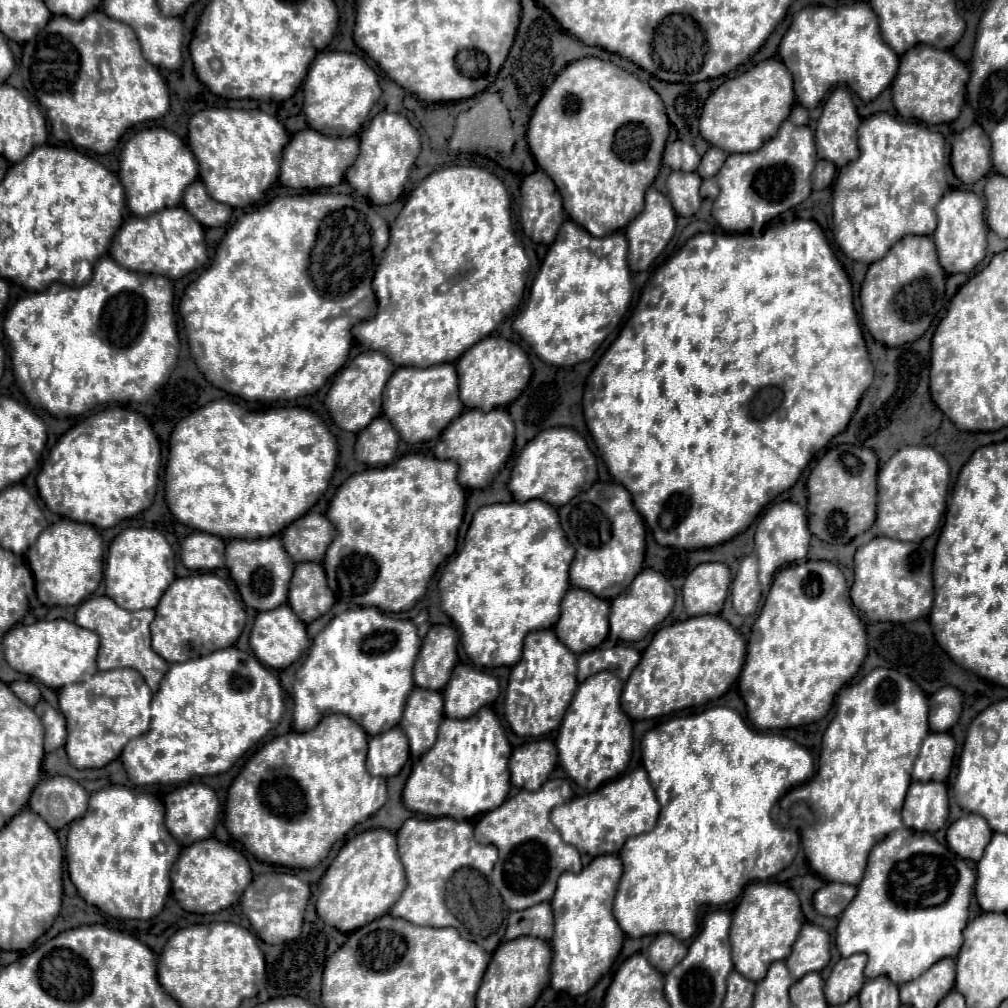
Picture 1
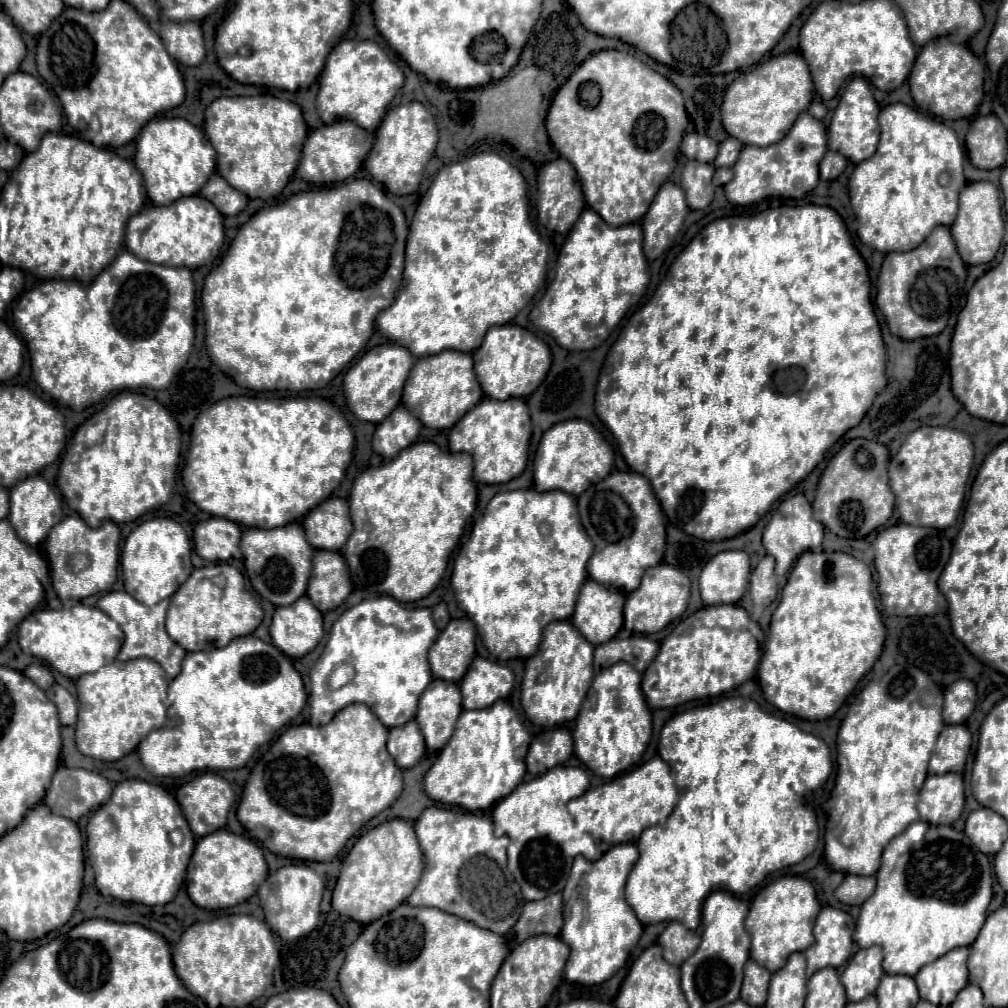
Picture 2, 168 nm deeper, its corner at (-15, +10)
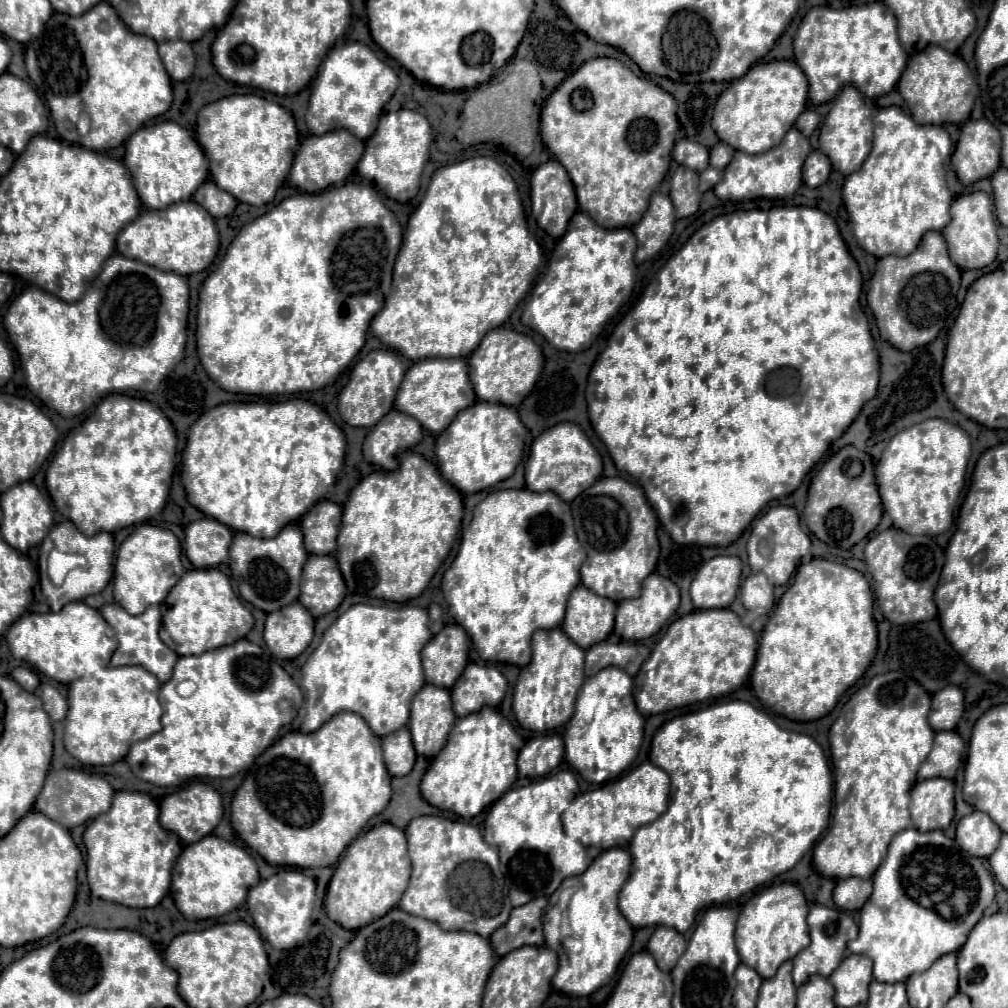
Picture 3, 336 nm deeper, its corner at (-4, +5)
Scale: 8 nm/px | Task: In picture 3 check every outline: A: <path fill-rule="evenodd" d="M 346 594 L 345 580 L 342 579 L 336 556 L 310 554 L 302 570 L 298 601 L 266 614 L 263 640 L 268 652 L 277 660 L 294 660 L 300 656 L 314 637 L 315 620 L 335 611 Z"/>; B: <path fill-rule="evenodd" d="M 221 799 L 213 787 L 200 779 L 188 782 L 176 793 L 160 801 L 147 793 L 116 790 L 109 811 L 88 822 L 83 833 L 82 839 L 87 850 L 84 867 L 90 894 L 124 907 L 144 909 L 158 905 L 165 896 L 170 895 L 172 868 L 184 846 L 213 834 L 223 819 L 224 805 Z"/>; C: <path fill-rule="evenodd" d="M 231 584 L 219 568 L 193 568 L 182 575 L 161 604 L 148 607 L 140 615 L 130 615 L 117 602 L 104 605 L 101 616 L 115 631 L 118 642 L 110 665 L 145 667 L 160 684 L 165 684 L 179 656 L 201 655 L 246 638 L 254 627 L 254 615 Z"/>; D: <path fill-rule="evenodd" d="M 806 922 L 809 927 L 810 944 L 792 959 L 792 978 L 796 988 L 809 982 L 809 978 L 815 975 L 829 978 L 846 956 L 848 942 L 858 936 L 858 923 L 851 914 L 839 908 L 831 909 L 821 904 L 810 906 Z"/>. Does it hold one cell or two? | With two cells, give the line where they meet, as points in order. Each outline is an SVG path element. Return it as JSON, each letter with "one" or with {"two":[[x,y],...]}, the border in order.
{"A":{"two":[[298,599],[305,609],[315,619]]},"B":{"two":[[159,801],[158,821],[167,830],[174,833],[184,845]]},"C":{"two":[[160,604],[161,622],[158,636],[180,655]]},"D":"one"}

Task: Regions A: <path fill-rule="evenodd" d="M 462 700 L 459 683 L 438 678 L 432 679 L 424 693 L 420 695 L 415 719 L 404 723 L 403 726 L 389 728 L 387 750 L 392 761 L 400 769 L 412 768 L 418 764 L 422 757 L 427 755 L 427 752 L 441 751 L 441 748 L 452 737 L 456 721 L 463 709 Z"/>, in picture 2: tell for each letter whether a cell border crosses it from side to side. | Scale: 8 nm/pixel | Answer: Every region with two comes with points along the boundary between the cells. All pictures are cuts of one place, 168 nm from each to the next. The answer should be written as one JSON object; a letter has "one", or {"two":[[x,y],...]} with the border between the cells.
{"A":{"two":[[415,718],[422,735],[427,751]]}}

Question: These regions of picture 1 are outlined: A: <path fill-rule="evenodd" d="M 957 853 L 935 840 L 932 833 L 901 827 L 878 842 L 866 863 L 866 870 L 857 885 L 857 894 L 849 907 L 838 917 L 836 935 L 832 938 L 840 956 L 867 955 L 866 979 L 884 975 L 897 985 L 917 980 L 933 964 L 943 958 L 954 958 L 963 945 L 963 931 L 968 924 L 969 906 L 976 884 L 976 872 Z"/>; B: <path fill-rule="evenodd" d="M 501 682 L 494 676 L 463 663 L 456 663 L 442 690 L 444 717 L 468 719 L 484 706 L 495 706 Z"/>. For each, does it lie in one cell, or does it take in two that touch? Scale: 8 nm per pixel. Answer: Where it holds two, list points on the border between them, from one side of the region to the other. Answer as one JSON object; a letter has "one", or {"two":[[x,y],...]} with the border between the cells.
{"A":"one","B":"one"}

